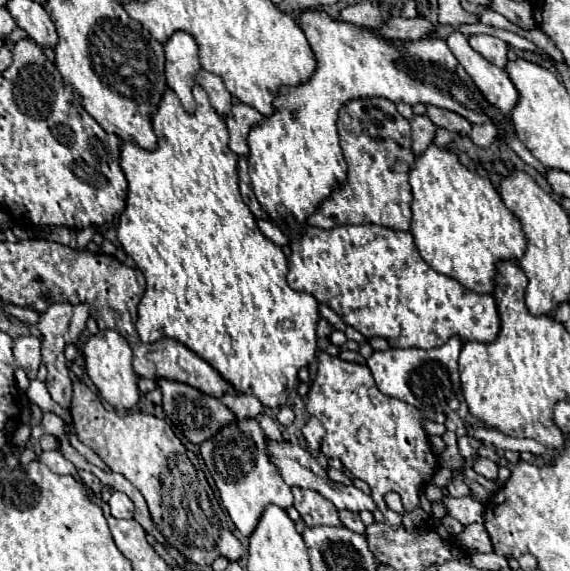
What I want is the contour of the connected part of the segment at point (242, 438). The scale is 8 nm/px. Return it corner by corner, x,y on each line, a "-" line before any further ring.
252,417
234,419
232,423
220,427
212,439
206,439
200,445
200,455
212,473
216,487
220,491
222,505
226,507
230,519
242,535
250,535
266,505
274,503
282,509
288,509
294,501
290,487
284,483
280,469
268,459
268,437
262,431
260,423

